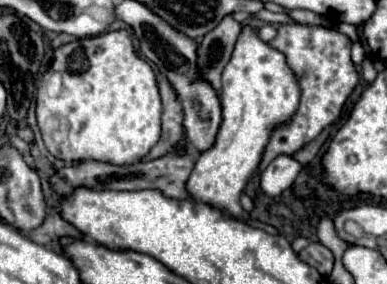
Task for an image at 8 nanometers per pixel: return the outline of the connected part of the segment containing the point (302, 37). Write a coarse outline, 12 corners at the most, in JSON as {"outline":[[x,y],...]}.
{"outline":[[287,23],[271,41],[303,95],[261,171],[339,117],[359,75],[349,37]]}

